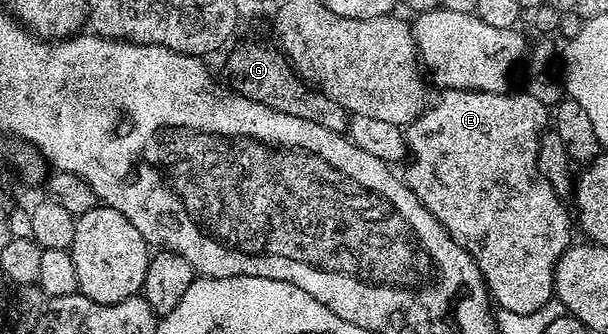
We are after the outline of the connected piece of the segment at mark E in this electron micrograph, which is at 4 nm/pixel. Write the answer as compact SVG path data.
M447 88L441 93L438 101L431 103L425 112L422 112L412 123L405 125L406 151L408 163L405 165L404 179L406 185L420 198L420 202L433 214L444 226L444 230L453 240L468 253L476 262L476 266L482 272L486 283L486 290L490 293L493 303L498 308L508 310L512 314L532 314L532 310L540 310L552 299L554 294L554 267L558 264L559 257L567 248L571 247L570 224L572 228L572 216L566 213L563 197L558 196L552 190L548 178L540 174L540 166L536 162L538 153L538 140L542 133L547 131L548 121L551 119L551 109L544 103L532 98L525 90L507 90L504 92L478 92L477 90L460 90L459 88Z

